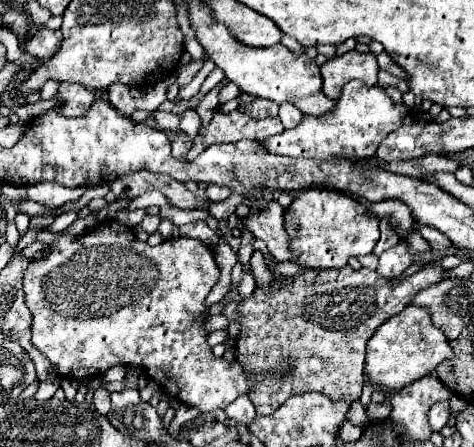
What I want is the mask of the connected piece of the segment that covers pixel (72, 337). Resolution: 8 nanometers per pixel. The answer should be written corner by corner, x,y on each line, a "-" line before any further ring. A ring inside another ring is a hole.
109,221
85,235
61,237
43,251
41,261
31,261
25,269
25,305
33,315
31,341
63,377
97,377
117,363
143,365
147,375
159,381
167,393
197,407
201,413
225,409
237,395
247,393
257,377
249,377
239,363
215,359
207,345
207,333
201,331
203,301
217,279
219,267
215,265
213,251
201,241
175,237
173,245
149,247
137,241
129,227

